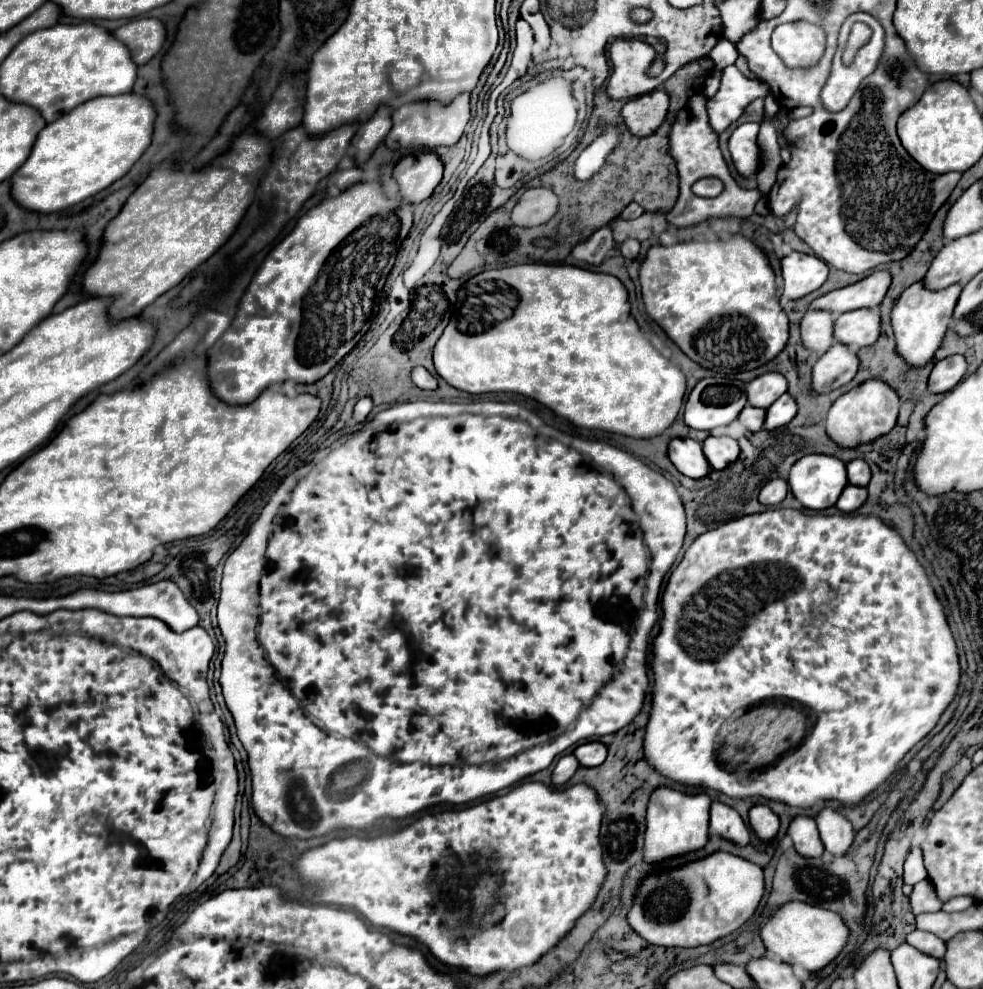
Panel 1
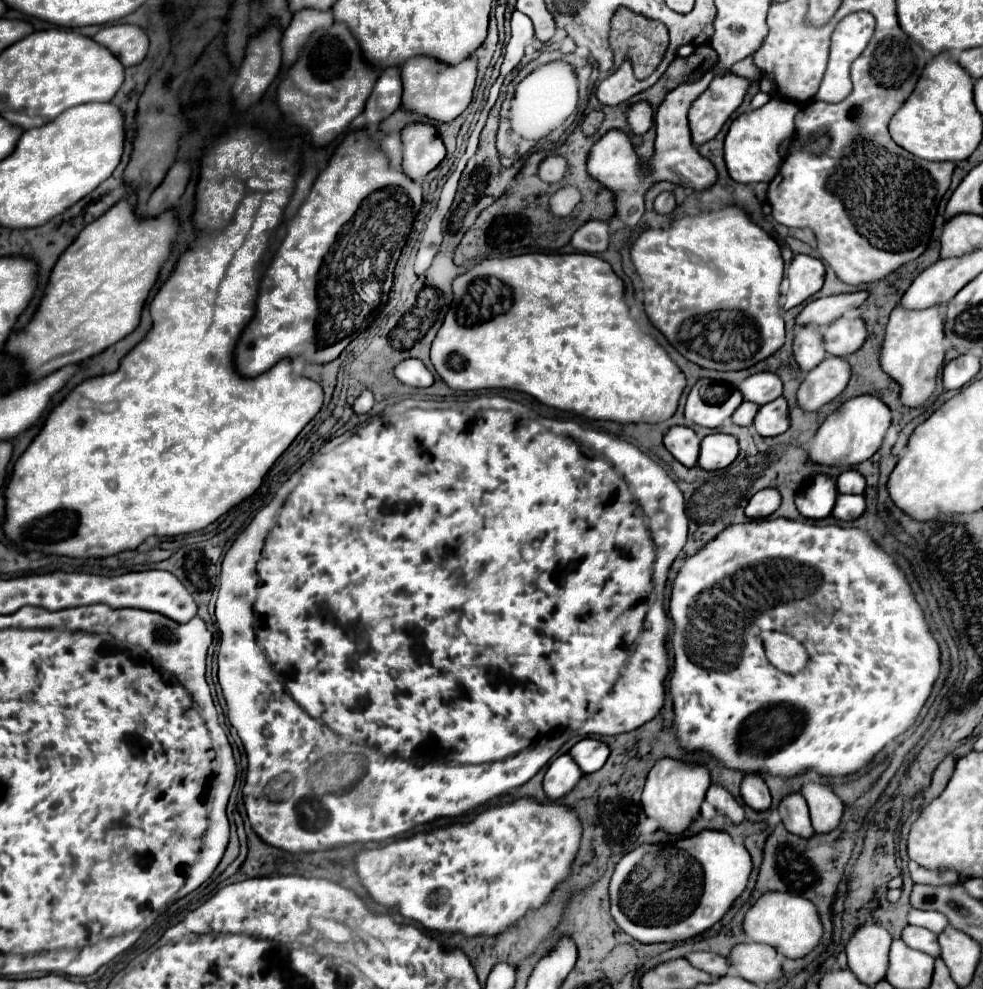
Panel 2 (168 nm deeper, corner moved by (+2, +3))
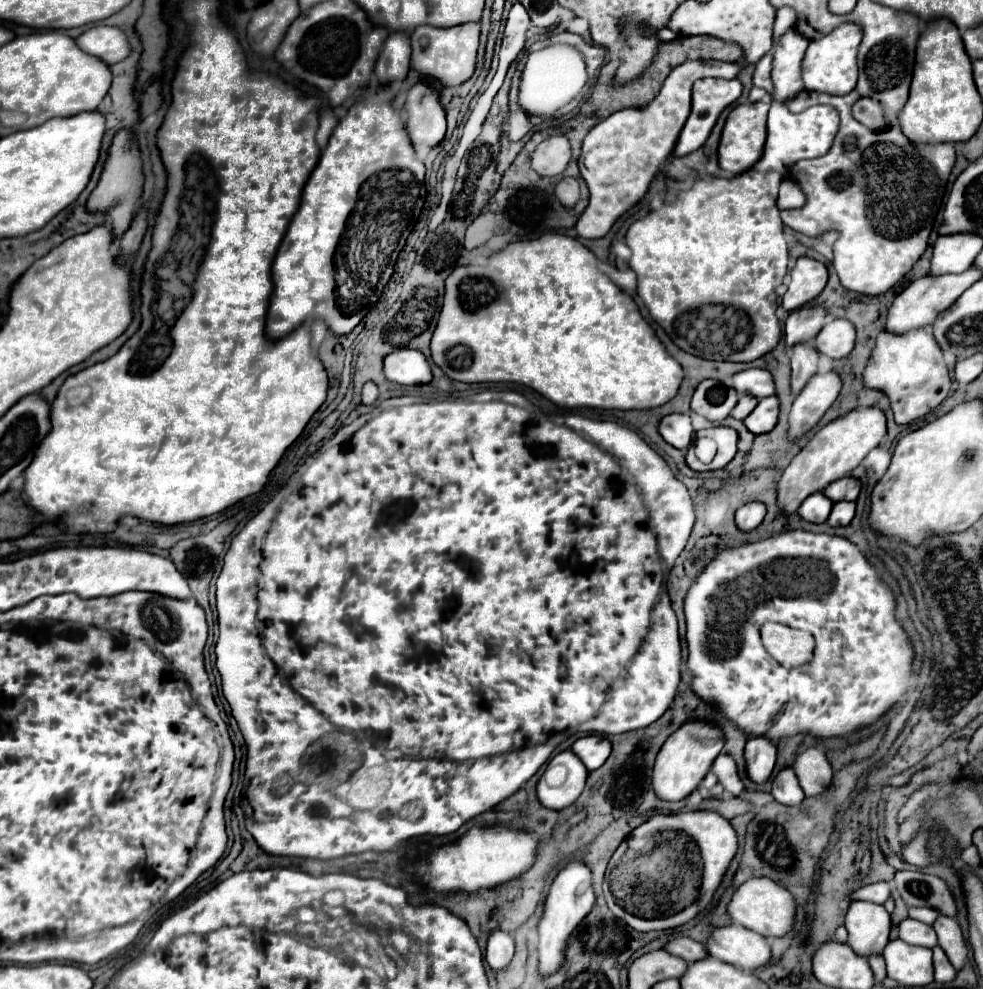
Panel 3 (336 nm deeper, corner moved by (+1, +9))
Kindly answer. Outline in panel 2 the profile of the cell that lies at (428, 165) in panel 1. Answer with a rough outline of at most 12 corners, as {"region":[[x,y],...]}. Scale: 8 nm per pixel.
{"region":[[431,124],[401,130],[403,172],[423,180],[445,158]]}

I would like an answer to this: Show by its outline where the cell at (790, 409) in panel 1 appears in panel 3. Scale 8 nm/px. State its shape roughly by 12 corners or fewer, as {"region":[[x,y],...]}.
{"region":[[762,398],[744,420],[752,434],[766,434],[776,426],[780,400]]}

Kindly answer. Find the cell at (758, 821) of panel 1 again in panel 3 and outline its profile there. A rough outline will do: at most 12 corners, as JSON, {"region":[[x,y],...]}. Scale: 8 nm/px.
{"region":[[764,736],[748,738],[746,774],[756,784],[772,776],[776,746]]}

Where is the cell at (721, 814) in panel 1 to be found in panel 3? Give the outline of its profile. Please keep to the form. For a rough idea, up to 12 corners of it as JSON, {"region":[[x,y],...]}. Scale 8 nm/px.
{"region":[[720,754],[712,766],[716,780],[732,796],[744,790],[736,764]]}

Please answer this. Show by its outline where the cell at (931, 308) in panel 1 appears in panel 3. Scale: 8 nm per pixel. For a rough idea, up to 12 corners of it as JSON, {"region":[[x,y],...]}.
{"region":[[926,326],[882,330],[864,384],[898,424],[934,410],[950,374]]}

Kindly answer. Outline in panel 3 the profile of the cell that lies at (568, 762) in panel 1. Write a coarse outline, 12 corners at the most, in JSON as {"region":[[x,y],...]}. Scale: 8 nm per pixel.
{"region":[[572,750],[556,754],[538,782],[538,800],[570,806],[588,770]]}

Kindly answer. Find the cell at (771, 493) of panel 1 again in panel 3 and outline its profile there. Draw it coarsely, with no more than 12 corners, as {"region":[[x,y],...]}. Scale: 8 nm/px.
{"region":[[748,502],[736,512],[740,530],[756,528],[766,516],[764,502]]}

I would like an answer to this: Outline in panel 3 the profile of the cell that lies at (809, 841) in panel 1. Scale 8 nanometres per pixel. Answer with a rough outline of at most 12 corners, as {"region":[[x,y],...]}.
{"region":[[792,768],[772,780],[772,796],[786,806],[800,806],[804,792]]}

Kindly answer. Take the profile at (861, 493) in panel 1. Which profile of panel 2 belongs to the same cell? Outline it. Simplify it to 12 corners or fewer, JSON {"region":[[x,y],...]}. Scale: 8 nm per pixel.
{"region":[[839,494],[833,508],[837,520],[849,522],[865,512],[865,498]]}

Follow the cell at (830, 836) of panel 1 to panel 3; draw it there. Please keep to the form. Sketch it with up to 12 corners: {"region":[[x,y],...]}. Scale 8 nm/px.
{"region":[[818,748],[804,750],[794,772],[808,798],[832,782],[832,768]]}

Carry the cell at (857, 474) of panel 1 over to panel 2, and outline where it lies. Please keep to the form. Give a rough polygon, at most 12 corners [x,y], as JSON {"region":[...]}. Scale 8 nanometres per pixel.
{"region":[[857,470],[837,478],[839,494],[863,494],[865,480]]}

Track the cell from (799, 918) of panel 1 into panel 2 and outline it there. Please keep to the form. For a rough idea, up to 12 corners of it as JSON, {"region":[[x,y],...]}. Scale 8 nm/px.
{"region":[[765,892],[747,910],[747,940],[801,958],[823,926],[803,896]]}

